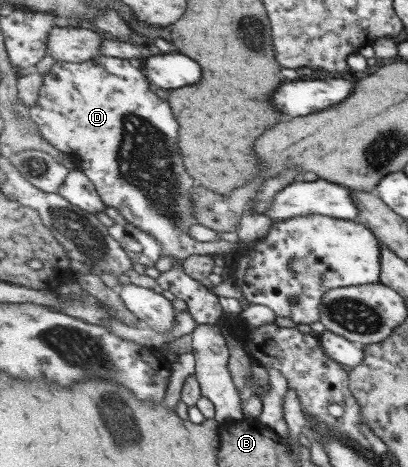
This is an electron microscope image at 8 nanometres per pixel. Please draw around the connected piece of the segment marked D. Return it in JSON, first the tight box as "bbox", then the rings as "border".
{"bbox":[29,55,236,325],"border":[[[103,55],[103,56],[100,56],[100,57],[99,57],[99,58],[93,58],[93,60],[89,60],[89,61],[86,61],[86,62],[83,62],[83,63],[71,63],[71,62],[64,62],[64,61],[57,61],[57,62],[56,62],[56,63],[55,63],[55,64],[54,64],[54,65],[53,65],[53,66],[52,66],[52,68],[51,68],[51,69],[50,69],[50,71],[49,71],[49,72],[47,72],[47,74],[46,74],[46,75],[45,75],[45,76],[44,76],[44,84],[43,84],[43,87],[42,87],[42,88],[41,88],[41,91],[40,91],[40,96],[39,96],[39,102],[37,102],[37,103],[35,103],[35,104],[34,104],[34,105],[33,105],[33,106],[32,106],[32,107],[31,107],[31,109],[29,109],[29,114],[30,114],[30,116],[31,116],[31,117],[32,117],[32,118],[33,118],[33,120],[35,120],[35,122],[37,122],[37,125],[38,125],[38,126],[39,126],[39,128],[40,128],[40,130],[41,130],[41,135],[42,135],[42,136],[43,136],[43,138],[44,138],[44,139],[45,139],[45,140],[47,140],[47,141],[48,141],[48,142],[49,142],[49,143],[50,143],[50,144],[51,144],[51,145],[53,145],[53,146],[54,146],[54,147],[55,147],[55,148],[56,148],[56,149],[58,149],[58,150],[59,150],[59,151],[60,151],[60,152],[61,152],[61,153],[63,153],[63,154],[65,154],[65,155],[67,155],[67,156],[72,156],[72,157],[73,157],[73,158],[75,158],[75,160],[76,160],[76,162],[77,162],[77,164],[79,164],[79,168],[80,168],[80,170],[82,170],[82,171],[83,171],[83,172],[84,172],[84,173],[85,173],[85,174],[86,174],[86,175],[87,175],[87,176],[88,176],[88,177],[89,177],[89,178],[90,178],[90,179],[91,179],[91,180],[92,180],[92,181],[93,181],[93,184],[95,184],[95,186],[96,186],[96,190],[97,190],[97,191],[98,191],[98,192],[99,192],[99,195],[101,195],[101,197],[102,197],[102,198],[103,198],[103,202],[105,202],[105,205],[107,205],[107,206],[109,206],[109,207],[111,207],[111,208],[115,208],[115,209],[117,209],[117,210],[119,210],[119,213],[120,213],[120,214],[121,214],[121,215],[122,215],[122,216],[123,216],[123,217],[124,217],[124,218],[125,218],[125,219],[126,219],[126,220],[127,220],[127,222],[129,222],[129,223],[131,223],[131,224],[134,224],[134,225],[135,225],[135,226],[137,226],[137,228],[140,228],[140,229],[141,229],[141,230],[144,230],[144,231],[145,231],[145,232],[150,232],[150,233],[151,233],[151,234],[152,234],[152,235],[153,235],[153,236],[154,236],[154,237],[155,237],[155,238],[157,238],[157,240],[158,240],[158,241],[159,241],[159,242],[160,242],[160,243],[161,243],[161,244],[162,244],[162,245],[163,245],[163,246],[164,246],[164,255],[169,255],[169,256],[173,256],[173,257],[174,257],[174,258],[176,258],[176,259],[180,259],[180,260],[183,260],[183,261],[182,261],[182,264],[181,264],[181,267],[179,267],[179,264],[178,264],[178,263],[177,263],[177,265],[175,265],[175,266],[173,266],[173,268],[171,268],[171,269],[170,269],[170,270],[168,270],[168,271],[164,271],[164,272],[161,272],[161,273],[160,273],[160,275],[159,275],[159,277],[158,277],[158,278],[157,278],[157,279],[156,279],[156,282],[158,282],[158,284],[159,284],[159,285],[160,285],[160,286],[161,286],[161,288],[162,288],[162,289],[164,289],[164,290],[169,290],[169,291],[170,291],[170,292],[171,292],[171,293],[172,293],[172,294],[173,294],[173,295],[175,295],[175,296],[176,296],[176,298],[179,298],[179,299],[181,299],[181,300],[184,300],[184,301],[185,301],[185,302],[186,302],[186,304],[187,304],[187,306],[188,306],[188,311],[189,311],[189,312],[190,312],[190,314],[191,314],[191,315],[192,315],[192,318],[193,318],[193,319],[194,319],[194,320],[195,320],[195,321],[196,321],[196,322],[197,322],[197,323],[198,323],[198,324],[199,324],[199,325],[200,325],[200,324],[204,324],[204,325],[216,325],[216,323],[215,323],[215,322],[217,322],[217,320],[219,320],[219,317],[220,317],[220,316],[221,316],[221,315],[222,315],[222,314],[224,314],[224,308],[223,308],[223,307],[222,307],[222,304],[221,304],[221,303],[220,303],[220,302],[219,302],[219,298],[218,298],[218,297],[217,297],[217,293],[216,293],[216,292],[212,292],[212,291],[209,291],[209,290],[207,290],[207,288],[206,288],[206,287],[205,287],[205,284],[204,284],[204,283],[202,283],[202,282],[199,282],[199,281],[198,281],[198,280],[195,280],[195,279],[194,279],[194,278],[193,278],[193,277],[191,277],[191,276],[189,276],[189,275],[188,275],[188,274],[187,274],[187,273],[186,273],[186,272],[185,272],[185,271],[184,271],[184,267],[183,267],[183,262],[185,262],[185,260],[187,260],[187,259],[188,259],[188,258],[189,258],[189,257],[190,257],[190,256],[191,256],[191,255],[205,255],[205,254],[219,254],[219,255],[226,255],[226,256],[228,256],[228,257],[230,257],[230,258],[231,258],[231,257],[232,257],[232,253],[233,253],[233,252],[235,252],[235,250],[236,250],[236,248],[235,248],[235,246],[233,246],[233,245],[226,245],[226,244],[215,244],[215,242],[199,242],[199,241],[198,241],[198,240],[195,240],[195,238],[193,238],[193,237],[192,237],[192,236],[191,236],[191,235],[190,235],[190,228],[191,228],[191,226],[193,226],[193,225],[194,225],[194,224],[198,224],[198,222],[197,222],[197,219],[196,219],[196,218],[195,218],[195,217],[194,217],[194,212],[195,212],[195,206],[193,206],[193,199],[192,199],[192,197],[193,197],[193,196],[195,196],[195,194],[197,194],[197,189],[198,189],[198,186],[195,186],[195,180],[193,180],[193,178],[191,178],[191,176],[189,176],[189,172],[187,172],[187,168],[185,168],[185,164],[183,164],[183,158],[181,158],[181,154],[179,154],[179,146],[177,146],[177,144],[179,144],[179,128],[181,128],[181,126],[179,126],[179,122],[177,122],[177,120],[175,120],[175,116],[173,116],[173,110],[172,110],[172,105],[171,105],[171,104],[169,104],[169,102],[168,102],[168,101],[166,101],[166,102],[165,102],[165,100],[163,100],[163,98],[159,98],[159,96],[157,96],[157,94],[155,94],[155,92],[153,92],[153,90],[151,90],[151,86],[152,86],[152,84],[149,84],[149,80],[147,80],[147,76],[145,76],[145,74],[143,74],[143,72],[142,72],[142,71],[141,71],[141,70],[140,70],[140,68],[138,68],[138,67],[137,67],[137,66],[136,66],[136,64],[135,64],[135,63],[134,63],[134,62],[132,62],[132,61],[130,61],[130,60],[127,60],[127,59],[121,59],[121,58],[114,58],[114,57],[107,57],[107,56],[104,56],[104,55]]]}

